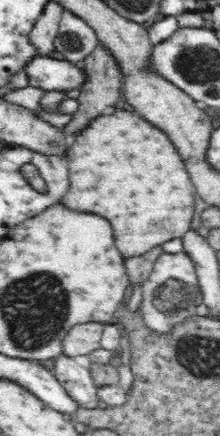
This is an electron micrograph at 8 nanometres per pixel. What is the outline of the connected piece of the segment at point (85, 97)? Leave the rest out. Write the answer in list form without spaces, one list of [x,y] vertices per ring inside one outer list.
[[[101,44],[97,45],[96,49],[89,54],[89,57],[81,65],[83,65],[88,79],[81,85],[77,111],[73,113],[72,120],[62,128],[69,143],[75,138],[75,135],[77,136],[81,131],[87,129],[86,127],[92,119],[113,110],[113,106],[121,97],[122,71],[119,70],[118,63],[115,63],[115,60],[109,55],[109,50]]]

